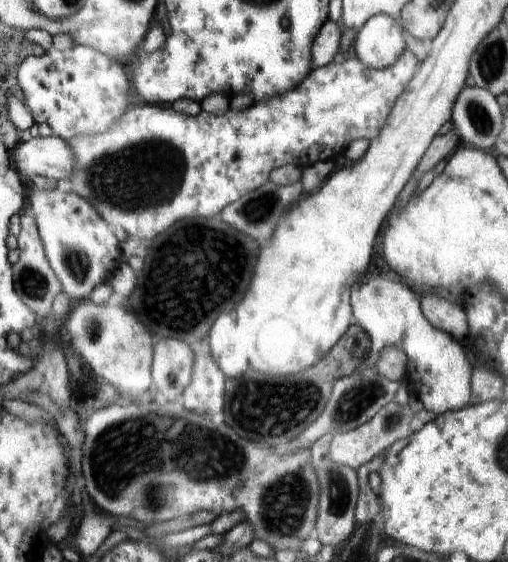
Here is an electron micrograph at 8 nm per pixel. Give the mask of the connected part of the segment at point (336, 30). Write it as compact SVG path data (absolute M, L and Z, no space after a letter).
M330 19L322 25L318 35L312 42L312 67L322 67L333 61L336 54L341 51L340 38L343 30L335 21Z

